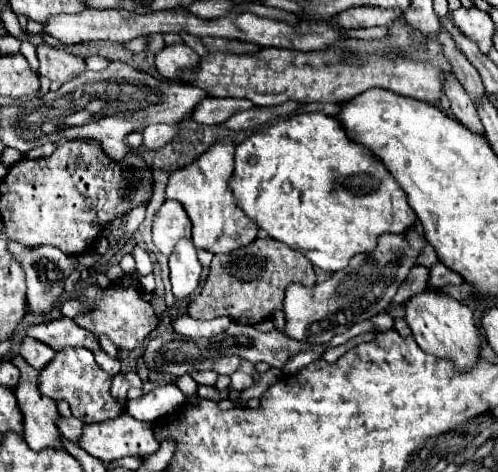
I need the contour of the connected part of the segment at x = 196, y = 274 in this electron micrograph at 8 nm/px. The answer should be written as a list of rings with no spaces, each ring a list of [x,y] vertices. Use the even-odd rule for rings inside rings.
[[[182,239],[176,243],[174,253],[168,257],[170,259],[170,283],[172,283],[172,293],[176,299],[186,299],[190,297],[200,281],[200,271],[202,265],[196,257],[196,247],[192,241]]]

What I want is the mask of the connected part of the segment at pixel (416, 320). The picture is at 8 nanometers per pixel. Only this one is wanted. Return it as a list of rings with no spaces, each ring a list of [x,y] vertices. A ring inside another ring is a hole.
[[[422,291],[414,295],[414,299],[410,299],[404,307],[404,319],[410,325],[412,335],[422,351],[452,361],[456,371],[468,371],[478,361],[482,349],[482,335],[474,323],[472,309],[468,309],[464,303],[446,295],[438,295],[434,291]]]

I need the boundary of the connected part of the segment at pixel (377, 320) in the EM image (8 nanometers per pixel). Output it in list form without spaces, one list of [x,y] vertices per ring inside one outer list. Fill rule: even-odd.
[[[382,313],[382,315],[376,315],[376,317],[372,319],[372,323],[376,325],[378,331],[388,331],[388,329],[394,327],[394,317],[388,315],[388,313]]]

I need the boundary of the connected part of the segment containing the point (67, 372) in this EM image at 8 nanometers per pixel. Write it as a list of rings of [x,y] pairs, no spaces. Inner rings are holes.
[[[68,347],[66,351],[58,351],[54,359],[40,371],[38,377],[40,393],[54,401],[58,399],[68,401],[72,415],[78,417],[82,423],[102,423],[122,415],[124,407],[110,395],[110,385],[112,377],[106,375],[106,371],[102,371],[96,365],[94,355],[78,347]]]

